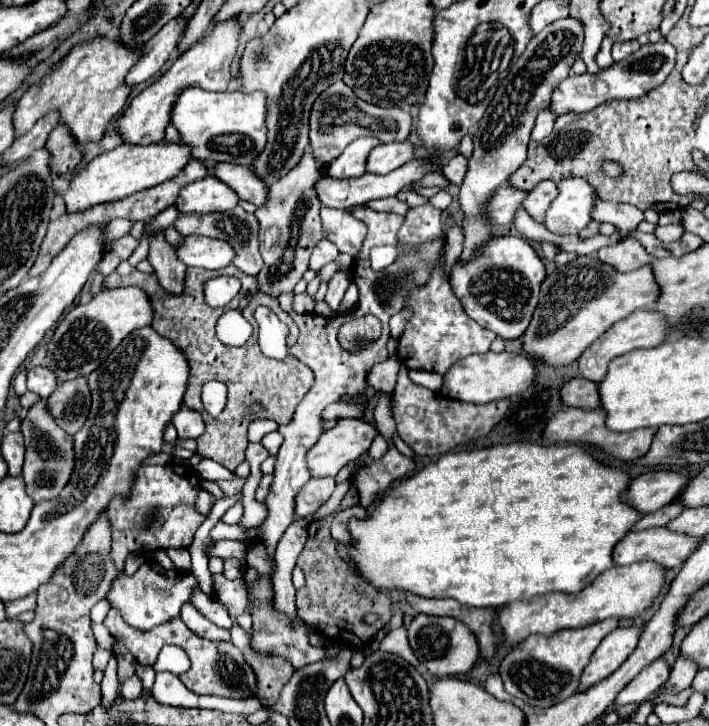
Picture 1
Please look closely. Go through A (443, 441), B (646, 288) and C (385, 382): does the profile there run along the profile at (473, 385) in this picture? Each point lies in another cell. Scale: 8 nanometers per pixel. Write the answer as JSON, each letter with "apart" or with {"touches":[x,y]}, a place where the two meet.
{"A":{"touches":[472,401]},"B":{"touches":[528,355]},"C":"apart"}

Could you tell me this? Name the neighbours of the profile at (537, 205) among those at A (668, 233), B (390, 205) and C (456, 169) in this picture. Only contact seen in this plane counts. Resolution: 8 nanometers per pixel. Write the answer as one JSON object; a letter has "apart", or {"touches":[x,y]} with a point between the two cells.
{"A":"apart","B":"apart","C":"apart"}

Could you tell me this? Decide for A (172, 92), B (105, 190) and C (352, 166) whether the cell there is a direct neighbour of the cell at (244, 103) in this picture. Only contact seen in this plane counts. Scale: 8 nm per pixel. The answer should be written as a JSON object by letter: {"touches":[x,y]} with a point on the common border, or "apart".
{"A":{"touches":[195,87]},"B":{"touches":[189,145]},"C":"apart"}

